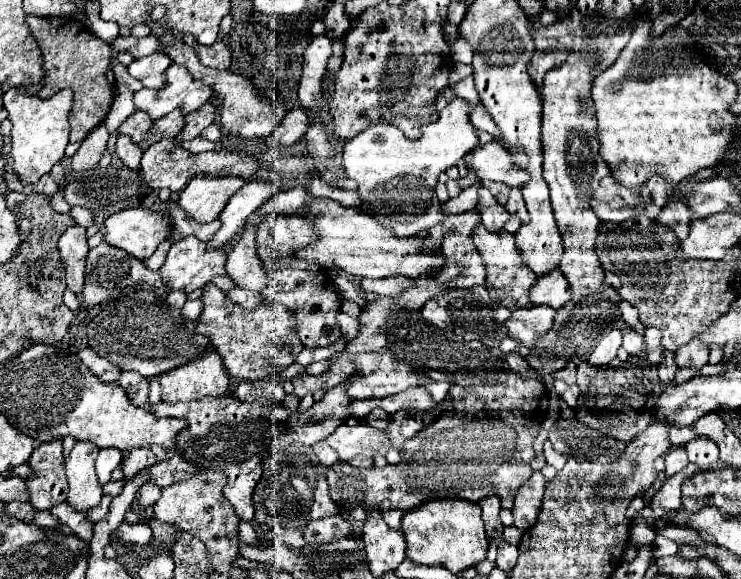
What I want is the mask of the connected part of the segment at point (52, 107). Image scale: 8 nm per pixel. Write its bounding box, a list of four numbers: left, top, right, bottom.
[2,90,72,186]

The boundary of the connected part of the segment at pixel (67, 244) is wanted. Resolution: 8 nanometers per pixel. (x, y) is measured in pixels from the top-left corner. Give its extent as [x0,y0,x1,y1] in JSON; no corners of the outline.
[58,226,88,292]

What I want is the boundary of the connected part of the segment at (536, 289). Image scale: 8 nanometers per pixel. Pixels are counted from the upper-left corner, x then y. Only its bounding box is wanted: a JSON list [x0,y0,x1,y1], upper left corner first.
[530,268,570,308]

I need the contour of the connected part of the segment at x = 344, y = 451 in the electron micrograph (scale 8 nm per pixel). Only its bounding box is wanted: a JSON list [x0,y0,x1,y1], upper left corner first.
[326,424,390,462]

